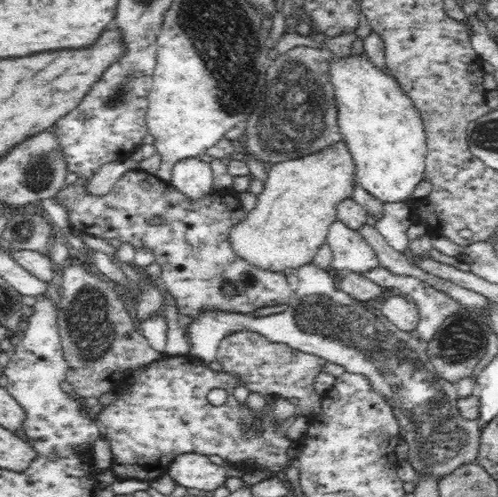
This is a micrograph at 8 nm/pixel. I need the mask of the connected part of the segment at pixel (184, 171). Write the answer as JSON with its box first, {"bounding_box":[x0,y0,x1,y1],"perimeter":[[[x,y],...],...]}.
{"bounding_box":[170,157,215,202],"perimeter":[[[197,157],[180,160],[172,168],[170,176],[170,184],[193,202],[214,192],[213,180],[215,177],[210,164]]]}

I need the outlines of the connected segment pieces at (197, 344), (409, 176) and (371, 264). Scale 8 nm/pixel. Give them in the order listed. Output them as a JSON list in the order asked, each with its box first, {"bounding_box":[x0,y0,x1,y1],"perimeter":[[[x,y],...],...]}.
[{"bounding_box":[186,262,482,480],"perimeter":[[[309,262],[308,264],[303,264],[300,268],[292,270],[291,279],[293,280],[294,292],[292,299],[288,303],[288,307],[284,308],[285,311],[274,312],[273,315],[268,315],[264,318],[252,317],[251,314],[245,315],[236,312],[222,312],[221,310],[218,310],[218,312],[215,310],[202,310],[202,312],[198,312],[198,316],[194,316],[193,322],[187,326],[186,335],[188,335],[188,341],[190,341],[189,354],[197,360],[200,360],[206,364],[210,364],[210,362],[216,360],[217,350],[220,341],[223,338],[226,338],[228,335],[231,335],[235,332],[252,331],[254,333],[258,333],[267,339],[270,338],[270,340],[277,342],[278,344],[287,344],[297,351],[314,354],[320,358],[323,358],[327,362],[338,364],[338,366],[343,366],[345,368],[345,372],[352,372],[354,374],[360,375],[363,374],[369,380],[371,388],[373,388],[376,392],[379,392],[382,396],[385,396],[385,399],[390,402],[390,405],[393,407],[394,416],[398,421],[398,425],[400,425],[400,438],[402,438],[402,440],[404,440],[404,442],[409,445],[407,461],[410,462],[417,474],[429,474],[429,476],[437,476],[439,480],[442,478],[442,476],[450,474],[452,470],[456,470],[458,466],[462,466],[462,464],[474,463],[476,461],[476,458],[478,458],[478,448],[482,430],[480,422],[478,422],[477,419],[468,420],[466,417],[462,417],[462,415],[460,415],[460,411],[457,405],[457,400],[459,399],[457,395],[457,388],[454,383],[448,382],[448,380],[444,380],[442,377],[438,378],[439,375],[436,374],[435,368],[433,367],[432,362],[430,362],[430,357],[428,356],[424,342],[410,335],[409,332],[404,332],[400,330],[396,325],[392,324],[386,318],[386,316],[382,314],[382,311],[378,310],[378,304],[362,304],[362,300],[355,300],[354,298],[350,297],[349,294],[342,292],[342,290],[337,287],[338,282],[333,280],[327,269],[319,268],[312,262]]]},{"bounding_box":[327,43,427,202],"perimeter":[[[358,43],[353,47],[351,55],[335,57],[334,63],[328,66],[327,74],[330,84],[334,86],[335,105],[338,108],[337,124],[355,165],[355,181],[374,199],[382,202],[409,201],[409,197],[425,178],[427,158],[425,128],[411,97],[386,69],[380,70],[370,62]]]},{"bounding_box":[327,220,380,272],"perimeter":[[[337,220],[329,229],[327,244],[333,252],[330,266],[338,272],[370,272],[378,268],[380,261],[366,239],[358,232]]]}]

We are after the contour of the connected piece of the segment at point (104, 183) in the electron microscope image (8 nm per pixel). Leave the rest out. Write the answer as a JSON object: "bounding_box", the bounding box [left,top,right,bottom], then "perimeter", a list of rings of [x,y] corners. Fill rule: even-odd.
{"bounding_box":[88,158,140,196],"perimeter":[[[130,158],[122,161],[104,164],[99,172],[96,172],[88,182],[88,195],[92,196],[105,196],[110,193],[112,186],[129,171],[138,171],[140,163],[131,160]]]}

